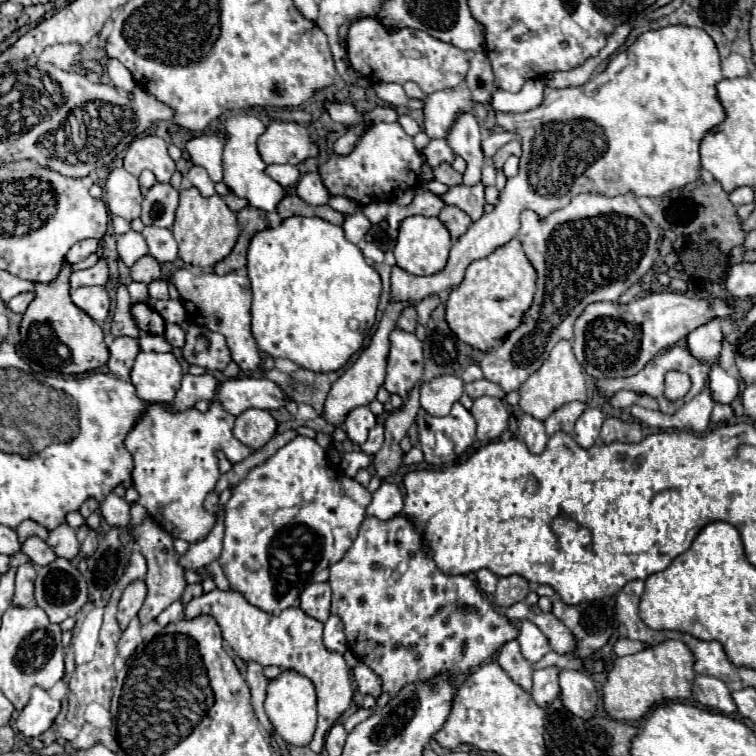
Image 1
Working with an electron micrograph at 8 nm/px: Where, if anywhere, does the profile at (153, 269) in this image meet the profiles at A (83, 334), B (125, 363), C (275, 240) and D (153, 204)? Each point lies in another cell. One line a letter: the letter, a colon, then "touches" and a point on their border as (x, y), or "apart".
A: apart
B: apart
C: apart
D: apart

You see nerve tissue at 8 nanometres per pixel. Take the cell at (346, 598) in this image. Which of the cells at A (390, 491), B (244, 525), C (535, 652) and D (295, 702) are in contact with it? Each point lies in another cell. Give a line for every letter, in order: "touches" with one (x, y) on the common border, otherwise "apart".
A: touches (383, 519)
B: touches (348, 549)
C: touches (515, 629)
D: apart

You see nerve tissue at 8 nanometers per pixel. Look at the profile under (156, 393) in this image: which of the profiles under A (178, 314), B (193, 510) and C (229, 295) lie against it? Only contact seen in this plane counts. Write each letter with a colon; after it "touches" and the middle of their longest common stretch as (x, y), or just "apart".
A: apart
B: touches (156, 402)
C: apart

